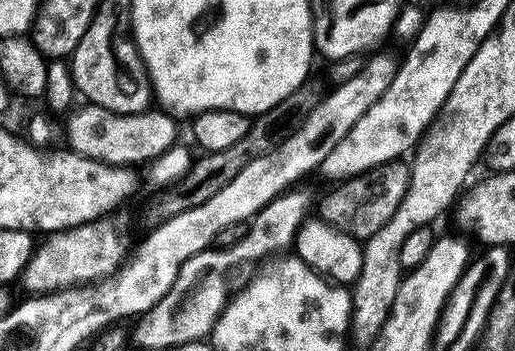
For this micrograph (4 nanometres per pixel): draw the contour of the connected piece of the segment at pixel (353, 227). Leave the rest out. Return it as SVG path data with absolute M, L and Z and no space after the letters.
M398 158L368 168L358 176L350 176L334 183L334 188L321 200L320 219L356 240L369 240L379 234L379 230L383 230L383 226L391 222L391 214L399 210L399 202L403 202L403 194L407 194L410 171L410 165L404 159Z

